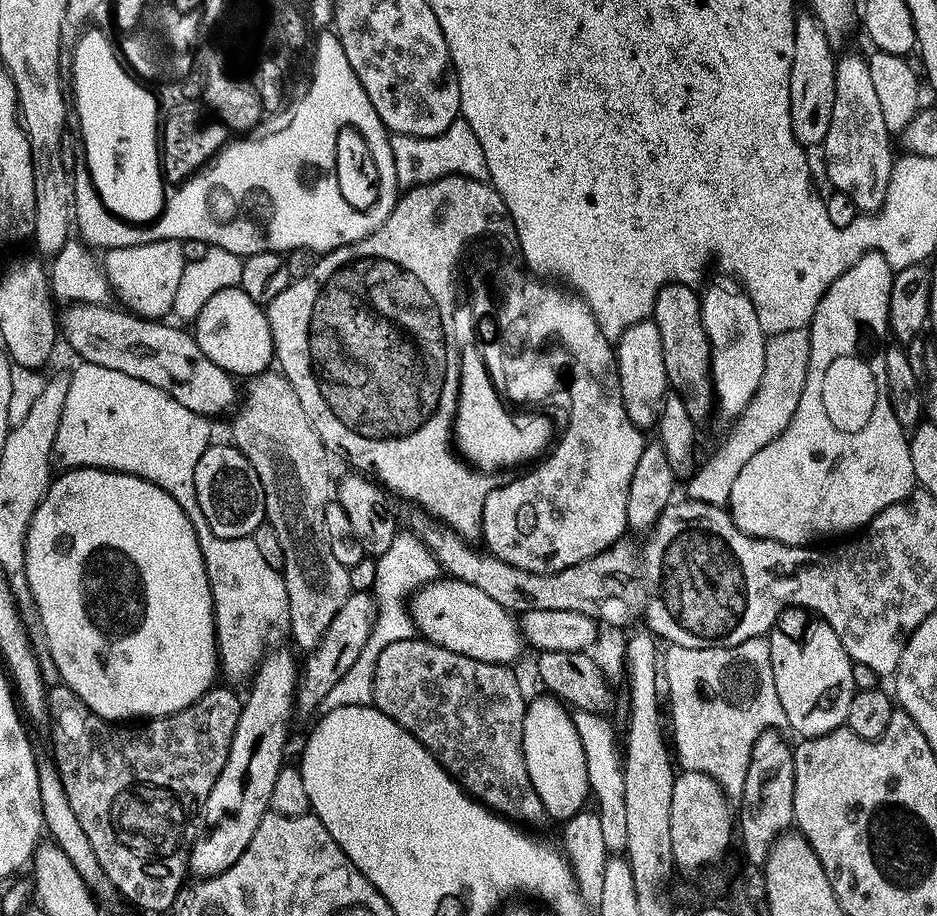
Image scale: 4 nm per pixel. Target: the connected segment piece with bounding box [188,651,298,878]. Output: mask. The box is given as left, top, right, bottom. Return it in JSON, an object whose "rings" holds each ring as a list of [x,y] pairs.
{"rings":[[[272,652],[260,661],[243,701],[230,754],[222,774],[214,782],[202,809],[208,833],[201,835],[188,854],[188,871],[196,878],[221,876],[250,846],[254,830],[270,811],[274,782],[285,767],[284,743],[288,740],[288,723],[292,720],[292,700],[298,696],[298,664],[288,652]]]}

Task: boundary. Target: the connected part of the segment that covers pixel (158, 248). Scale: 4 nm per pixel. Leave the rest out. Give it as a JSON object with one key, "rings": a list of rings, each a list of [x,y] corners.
{"rings":[[[159,240],[142,246],[113,248],[105,256],[102,266],[109,287],[122,298],[123,305],[145,319],[163,319],[172,312],[174,295],[187,263],[179,241]]]}

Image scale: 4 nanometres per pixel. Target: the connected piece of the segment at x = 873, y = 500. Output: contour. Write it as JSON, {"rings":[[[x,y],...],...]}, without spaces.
{"rings":[[[873,250],[860,256],[858,262],[854,262],[854,266],[850,266],[850,270],[846,270],[846,274],[837,278],[826,290],[826,294],[822,294],[812,315],[811,325],[807,329],[810,338],[810,366],[806,374],[806,386],[802,390],[802,398],[798,398],[798,410],[794,410],[794,418],[790,418],[790,426],[786,426],[786,430],[782,434],[778,434],[770,443],[762,446],[762,450],[758,450],[758,454],[754,454],[754,458],[750,458],[750,462],[746,462],[746,466],[742,466],[738,478],[734,478],[732,488],[728,492],[726,504],[730,509],[730,517],[736,528],[745,536],[754,536],[757,540],[776,540],[780,544],[789,546],[800,546],[796,544],[816,540],[819,536],[840,536],[843,532],[852,531],[855,533],[857,530],[863,529],[882,510],[895,504],[902,504],[913,495],[917,483],[914,464],[908,449],[910,440],[905,428],[894,416],[886,378],[886,345],[890,340],[888,307],[890,306],[893,275],[893,268],[887,264],[883,254]]]}

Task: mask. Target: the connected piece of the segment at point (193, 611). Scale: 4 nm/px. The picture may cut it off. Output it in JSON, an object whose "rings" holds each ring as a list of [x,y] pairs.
{"rings":[[[74,468],[59,473],[49,483],[48,493],[34,510],[26,538],[26,566],[23,583],[36,603],[40,615],[40,628],[52,655],[52,664],[60,671],[63,687],[76,696],[90,711],[104,720],[132,722],[137,718],[172,716],[186,710],[208,693],[218,680],[218,649],[216,622],[212,615],[212,588],[208,585],[208,571],[204,568],[204,555],[190,518],[166,490],[140,476],[102,468]]]}

